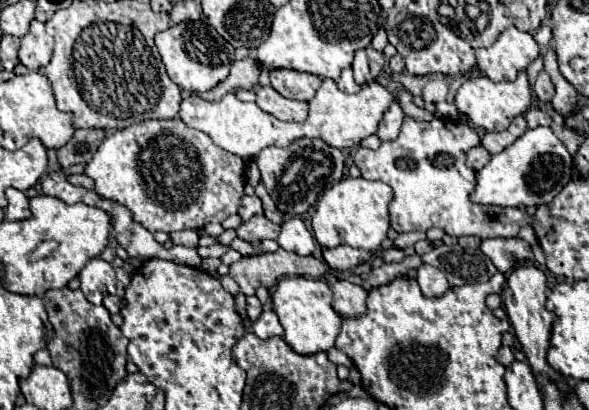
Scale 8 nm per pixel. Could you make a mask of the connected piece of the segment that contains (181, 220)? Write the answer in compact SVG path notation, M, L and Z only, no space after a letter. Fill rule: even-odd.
M182 119L146 121L110 133L96 149L84 175L94 181L102 199L124 205L136 223L150 233L196 229L204 223L222 223L238 211L244 195L246 163L218 147L206 133L188 127Z

